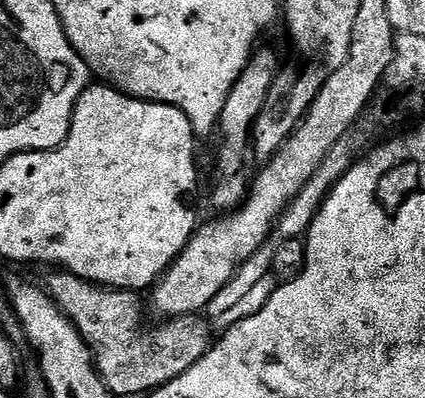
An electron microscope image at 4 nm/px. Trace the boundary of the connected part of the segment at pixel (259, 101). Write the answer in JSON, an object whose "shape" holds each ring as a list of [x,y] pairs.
{"shape":[[[258,47],[252,53],[251,60],[242,71],[241,77],[234,83],[219,116],[217,128],[219,135],[221,134],[221,146],[217,158],[215,185],[211,188],[211,204],[219,209],[217,210],[219,212],[228,212],[239,207],[250,189],[251,174],[248,174],[248,168],[254,124],[263,112],[268,92],[279,69],[276,54],[271,49],[263,47]]]}

